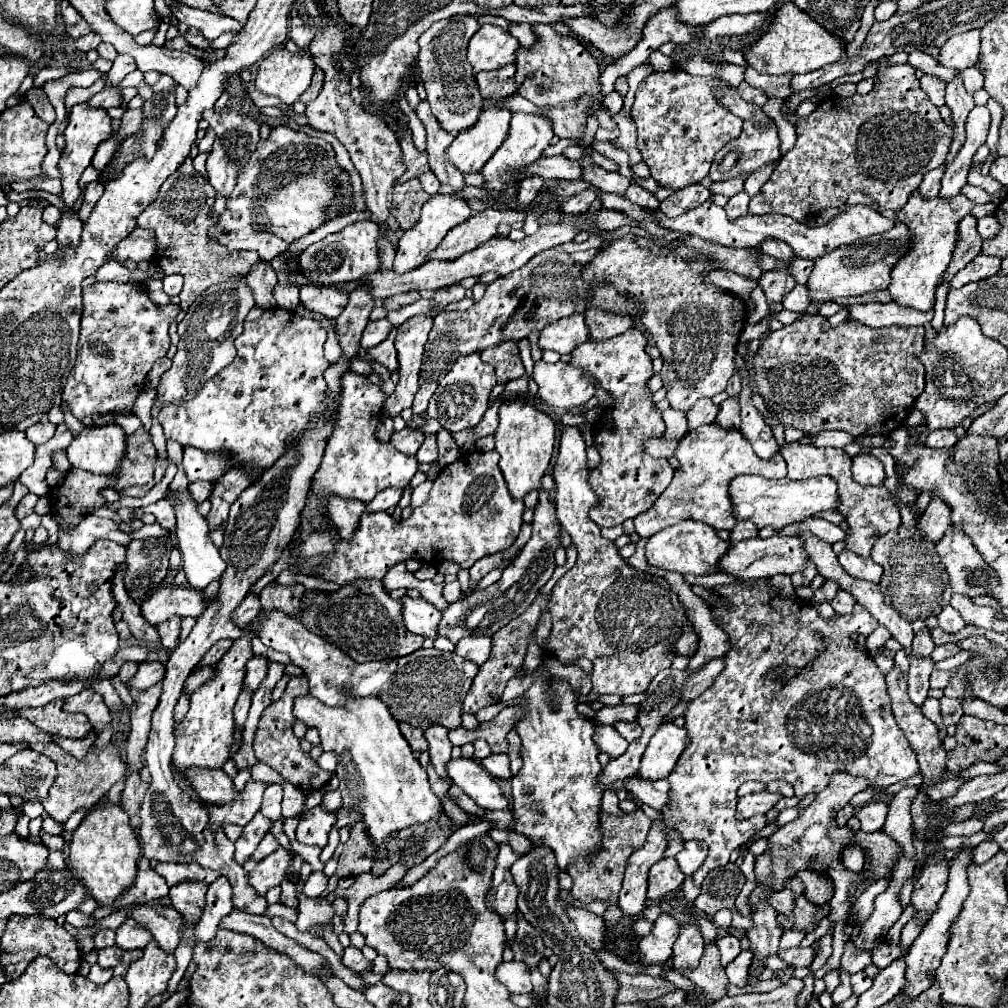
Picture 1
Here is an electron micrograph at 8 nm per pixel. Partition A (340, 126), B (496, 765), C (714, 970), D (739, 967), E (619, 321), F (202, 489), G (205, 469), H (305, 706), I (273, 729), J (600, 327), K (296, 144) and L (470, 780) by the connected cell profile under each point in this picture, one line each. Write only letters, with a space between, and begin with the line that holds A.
A
B
C
D
E J
F
G
H
I
K
L

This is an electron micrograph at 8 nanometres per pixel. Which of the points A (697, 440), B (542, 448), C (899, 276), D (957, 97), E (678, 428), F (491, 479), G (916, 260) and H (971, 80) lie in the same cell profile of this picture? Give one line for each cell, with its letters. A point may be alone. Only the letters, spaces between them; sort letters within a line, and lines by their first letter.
A
B
C G
D
E
F
H

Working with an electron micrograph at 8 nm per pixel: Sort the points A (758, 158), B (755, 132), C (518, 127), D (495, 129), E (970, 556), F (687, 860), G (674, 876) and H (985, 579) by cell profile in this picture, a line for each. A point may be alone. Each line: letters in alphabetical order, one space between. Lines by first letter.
A B
C
D
E H
F
G

